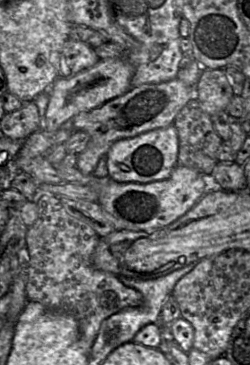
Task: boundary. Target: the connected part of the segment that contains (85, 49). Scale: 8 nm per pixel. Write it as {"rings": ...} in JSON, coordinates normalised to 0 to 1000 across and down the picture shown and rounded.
{"rings":[[[276,107],[256,121],[236,159],[232,211],[296,208],[380,181],[396,164],[400,159],[372,129],[344,118]]]}

